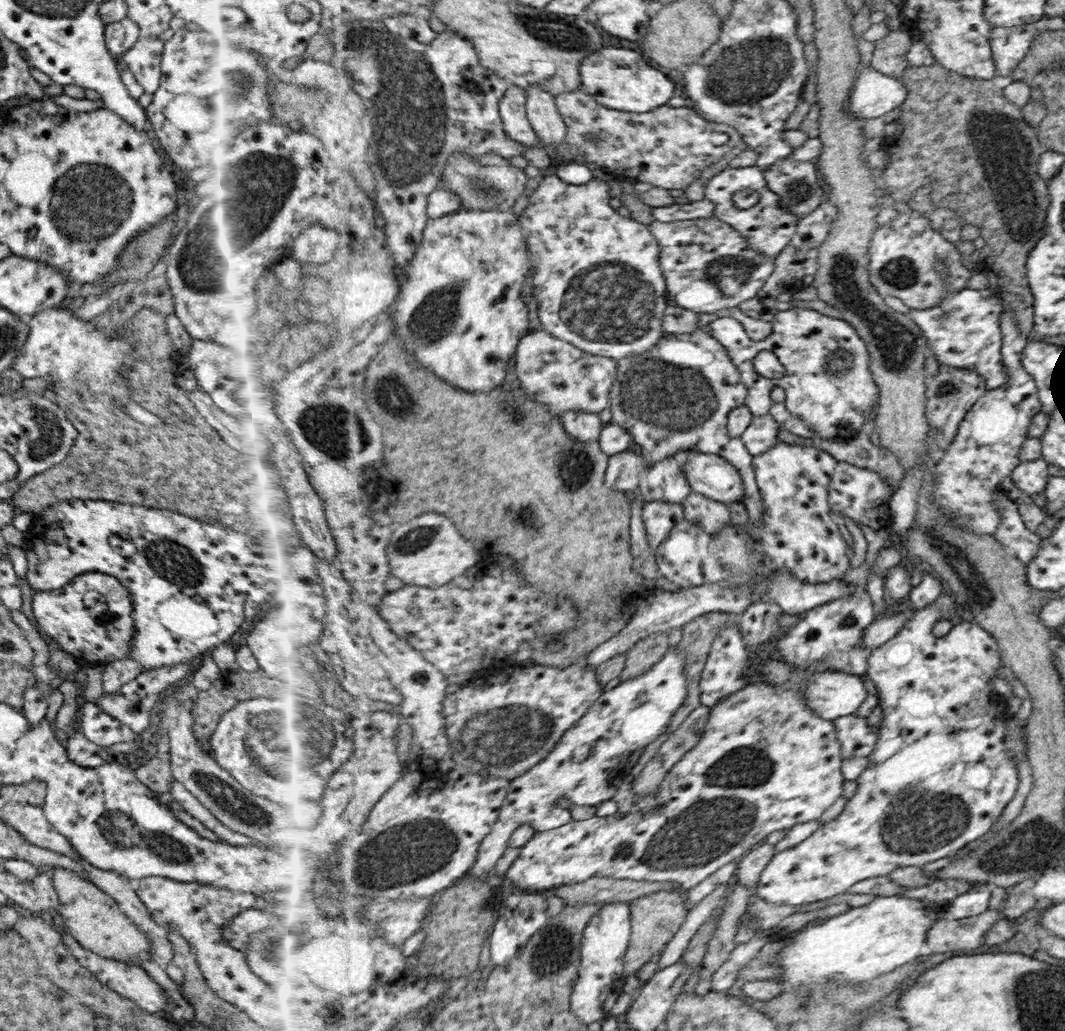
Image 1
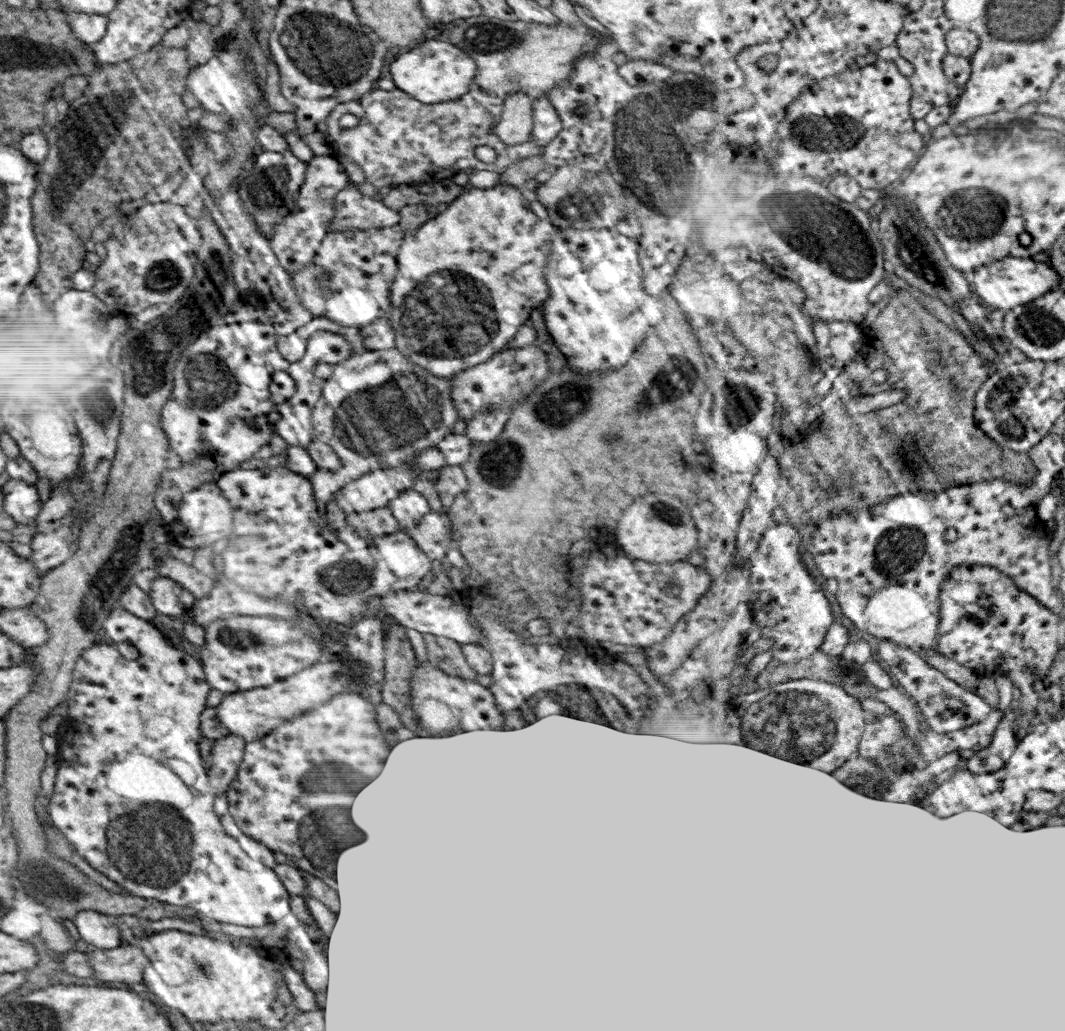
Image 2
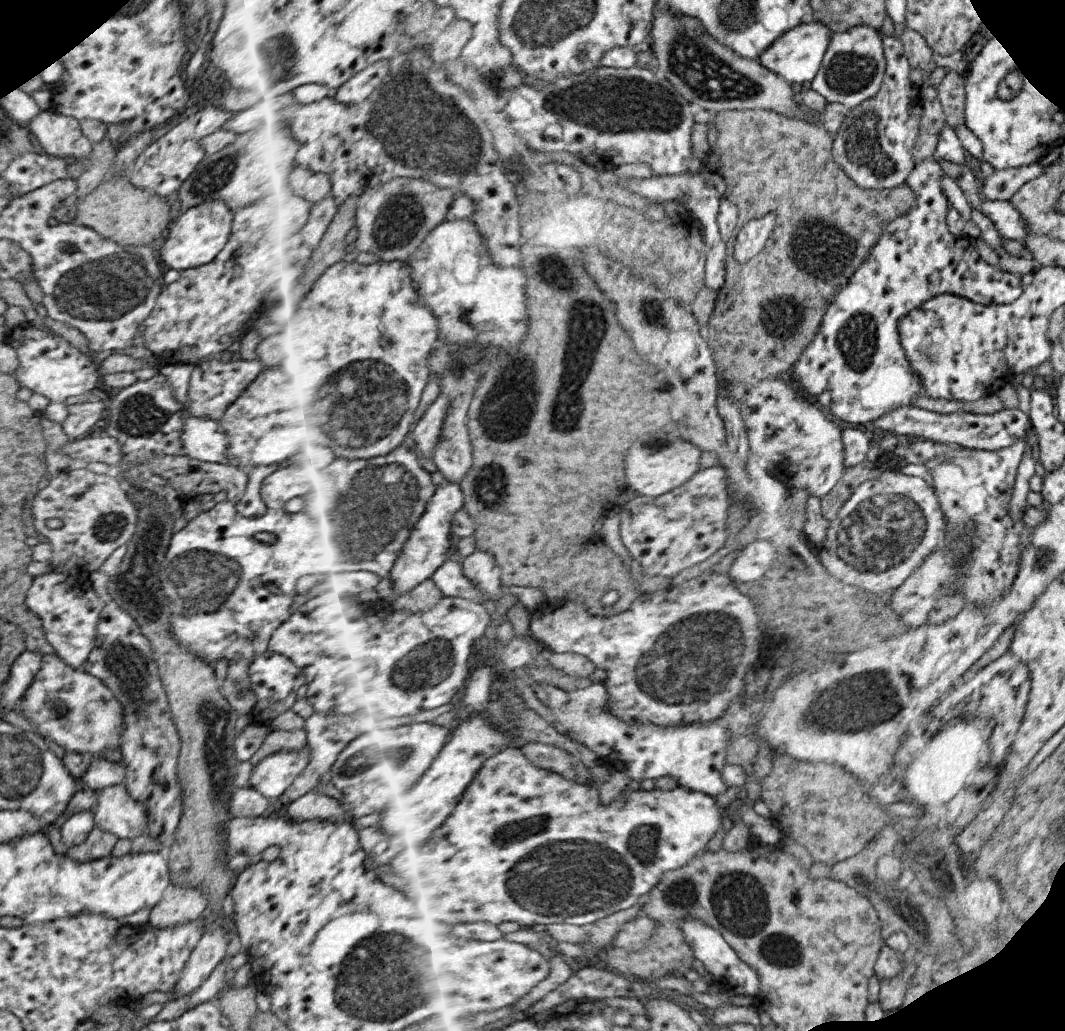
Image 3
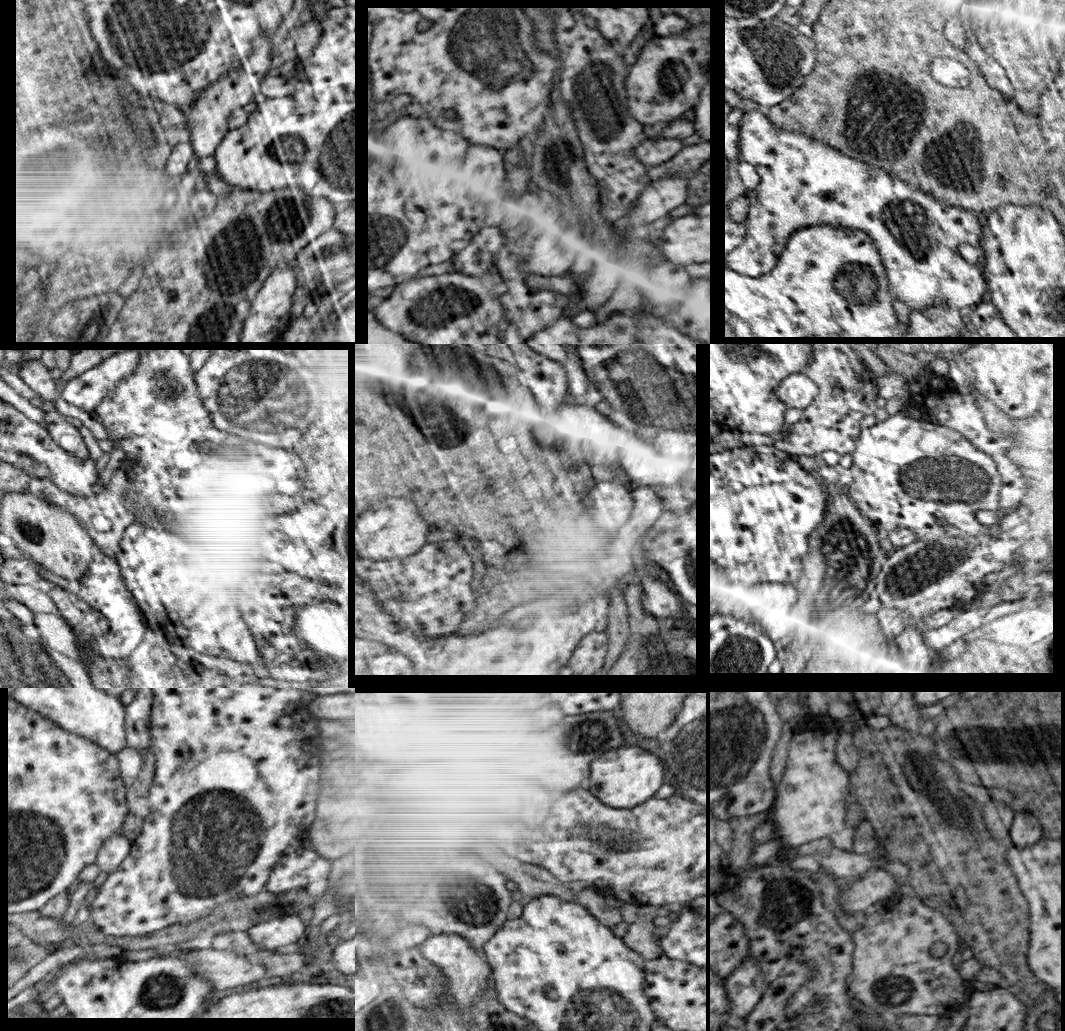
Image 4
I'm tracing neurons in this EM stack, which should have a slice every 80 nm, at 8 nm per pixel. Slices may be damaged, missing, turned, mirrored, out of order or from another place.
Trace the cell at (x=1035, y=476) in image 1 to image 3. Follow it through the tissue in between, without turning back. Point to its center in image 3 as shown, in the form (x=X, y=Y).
(x=114, y=808)

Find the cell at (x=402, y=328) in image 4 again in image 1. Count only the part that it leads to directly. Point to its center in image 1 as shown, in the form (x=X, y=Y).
(x=835, y=632)

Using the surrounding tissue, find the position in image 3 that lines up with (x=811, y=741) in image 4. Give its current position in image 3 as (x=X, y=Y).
(x=32, y=335)

